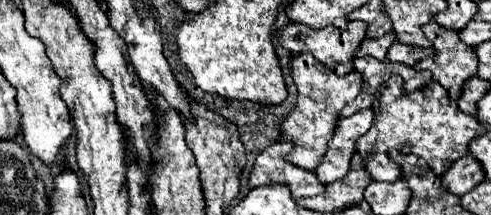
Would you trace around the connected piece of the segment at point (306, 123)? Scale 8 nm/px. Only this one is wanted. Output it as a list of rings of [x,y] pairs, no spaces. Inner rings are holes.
[[[295,54],[291,58],[289,68],[293,82],[297,86],[297,104],[293,106],[289,116],[285,116],[283,122],[279,124],[279,132],[281,138],[287,136],[289,142],[293,144],[293,150],[287,154],[287,162],[297,164],[303,170],[313,170],[323,160],[327,142],[335,130],[341,108],[357,98],[357,94],[363,88],[363,78],[357,72],[337,76],[311,54]]]

